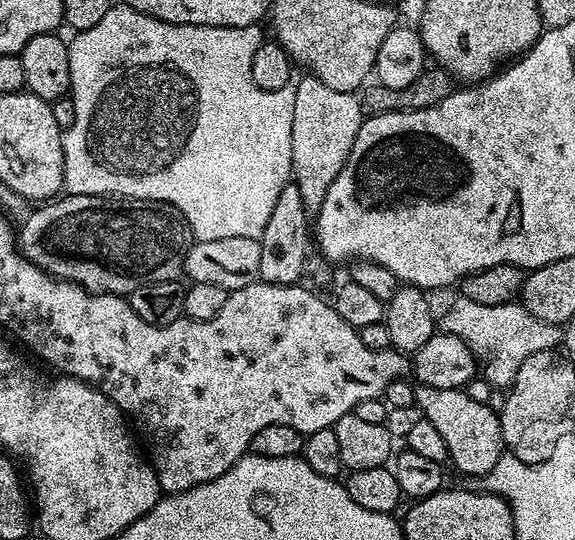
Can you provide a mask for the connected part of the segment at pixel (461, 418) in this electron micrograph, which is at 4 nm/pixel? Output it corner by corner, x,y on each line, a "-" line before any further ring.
421,384
416,388
415,407
420,408
419,415
430,421
438,429
438,434
442,434
450,464
464,476
483,478
490,470
494,470
498,458
506,452
502,426
499,424
500,414
495,407
492,409
490,405
466,393
464,388
438,390

